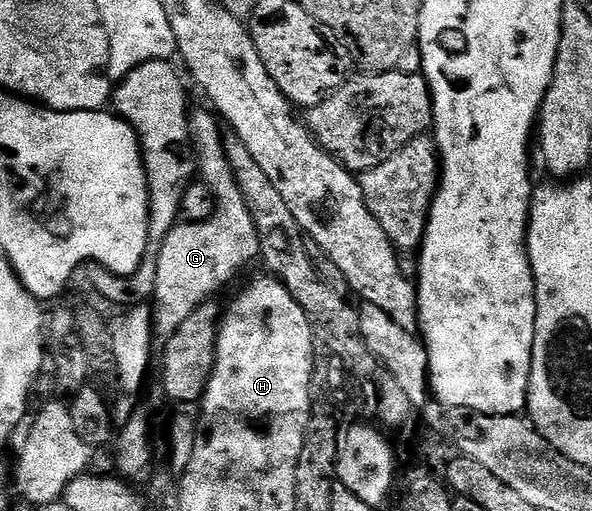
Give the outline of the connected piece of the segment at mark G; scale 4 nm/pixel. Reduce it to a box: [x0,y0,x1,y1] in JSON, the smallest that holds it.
[150,109,260,340]

